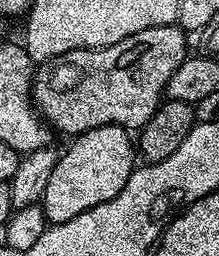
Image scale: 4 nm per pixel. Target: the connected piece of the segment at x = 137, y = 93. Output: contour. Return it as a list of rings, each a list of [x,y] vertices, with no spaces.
[[[167,23],[134,33],[109,47],[83,47],[62,53],[35,68],[32,106],[53,132],[75,137],[113,123],[139,129],[154,117],[170,76],[189,54],[185,32]]]

